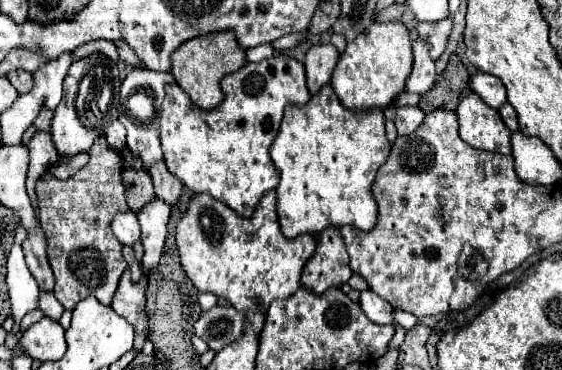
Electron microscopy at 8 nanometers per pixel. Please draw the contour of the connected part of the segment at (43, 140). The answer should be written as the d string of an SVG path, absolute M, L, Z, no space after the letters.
M38 131L32 141L28 143L30 149L30 169L28 169L28 195L32 199L32 205L36 207L36 195L34 195L34 183L36 179L52 165L58 163L58 151L52 143L52 133Z

